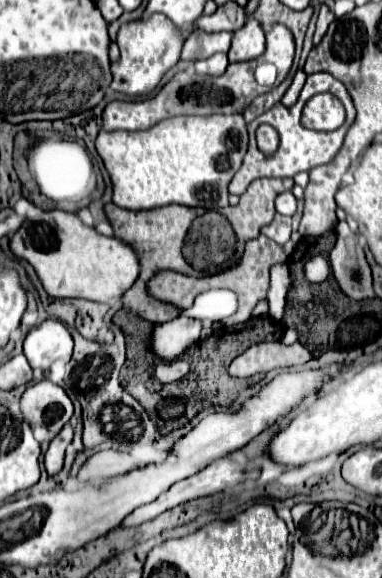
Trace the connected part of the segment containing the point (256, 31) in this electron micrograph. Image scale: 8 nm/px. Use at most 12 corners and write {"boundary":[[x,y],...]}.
{"boundary":[[257,19],[233,33],[229,63],[257,59],[265,33]]}

